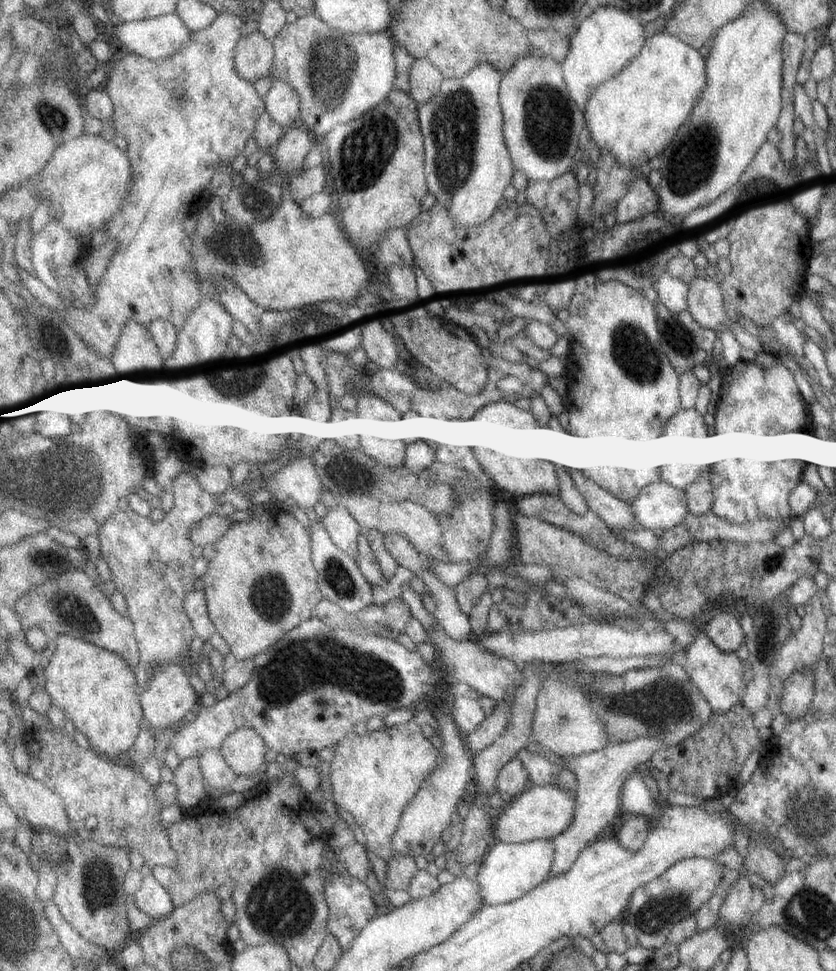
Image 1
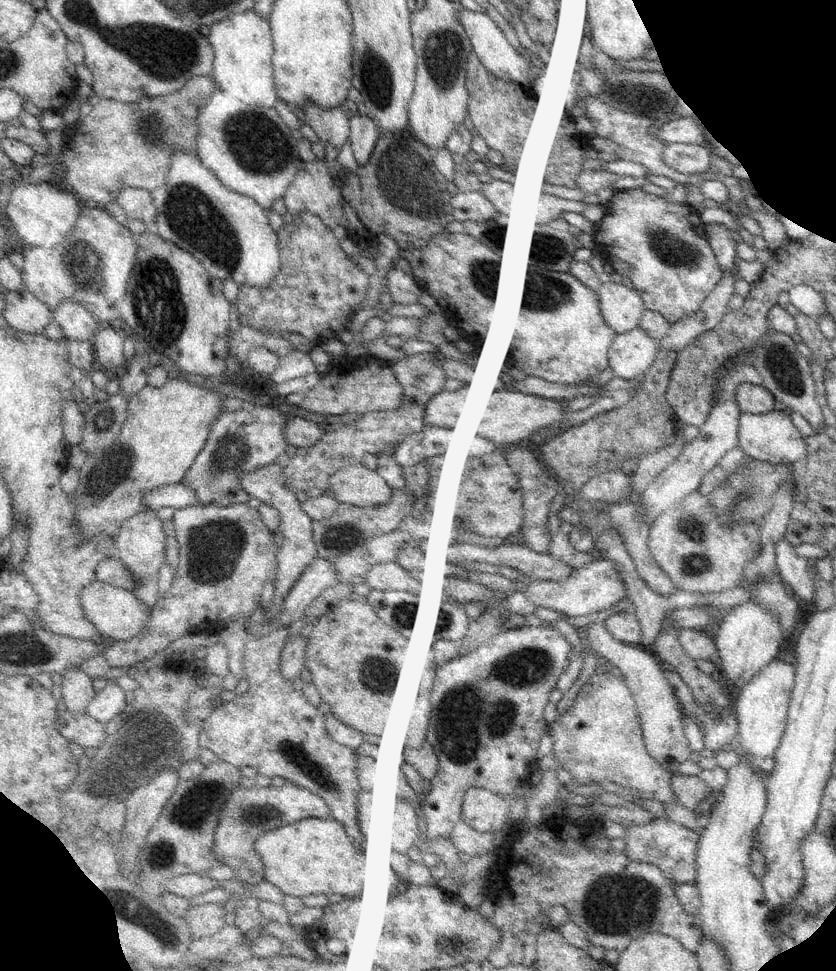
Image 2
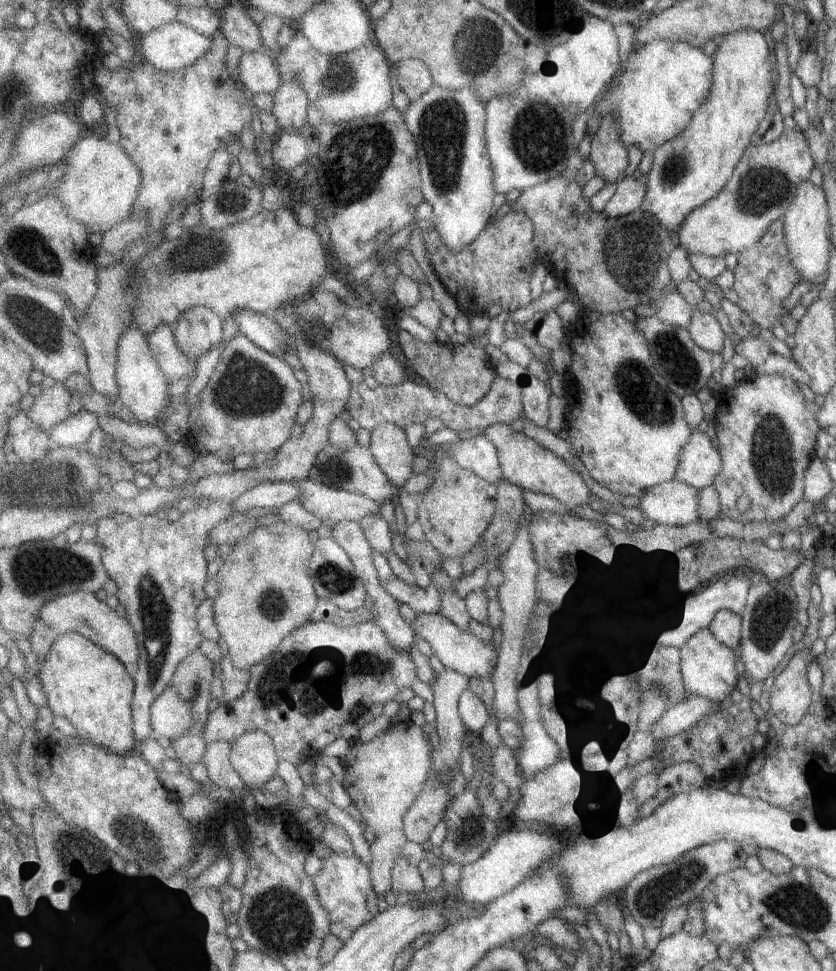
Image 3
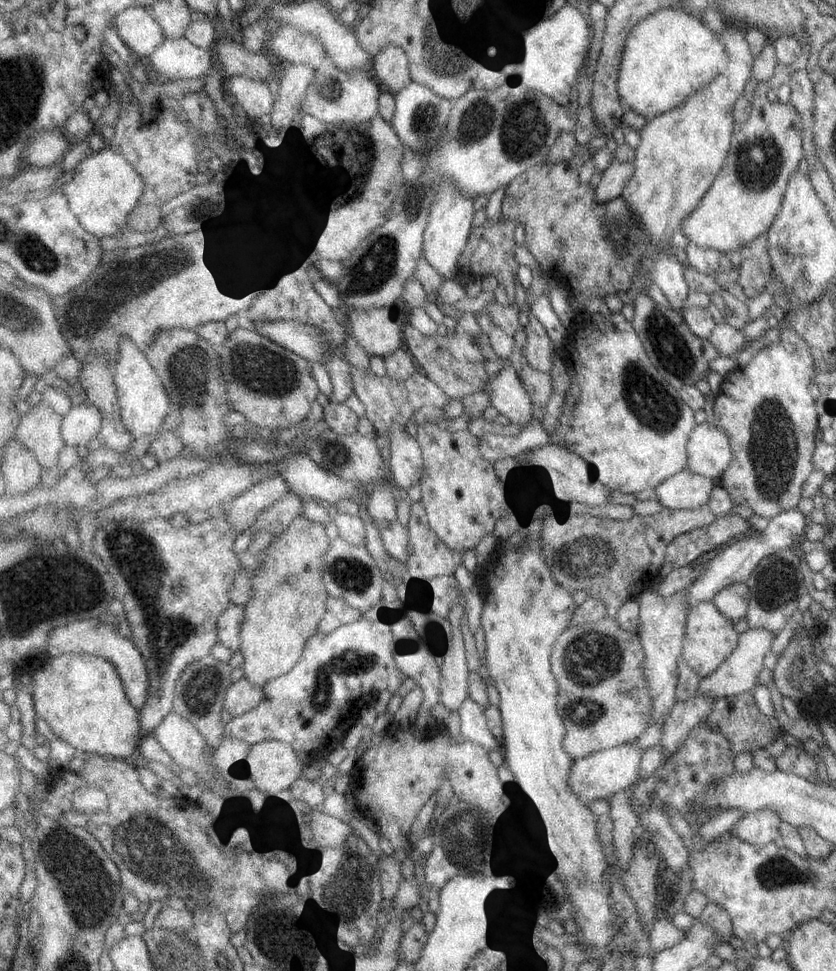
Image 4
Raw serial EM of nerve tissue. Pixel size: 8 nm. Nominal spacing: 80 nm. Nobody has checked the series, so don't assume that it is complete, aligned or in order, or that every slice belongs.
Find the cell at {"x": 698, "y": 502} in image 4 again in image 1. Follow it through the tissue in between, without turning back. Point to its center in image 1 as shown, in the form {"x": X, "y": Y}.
{"x": 661, "y": 506}

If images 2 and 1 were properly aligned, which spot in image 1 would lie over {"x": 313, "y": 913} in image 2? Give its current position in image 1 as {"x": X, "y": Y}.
{"x": 50, "y": 730}

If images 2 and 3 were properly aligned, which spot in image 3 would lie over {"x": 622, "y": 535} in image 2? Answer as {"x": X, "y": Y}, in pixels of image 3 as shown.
{"x": 532, "y": 633}

